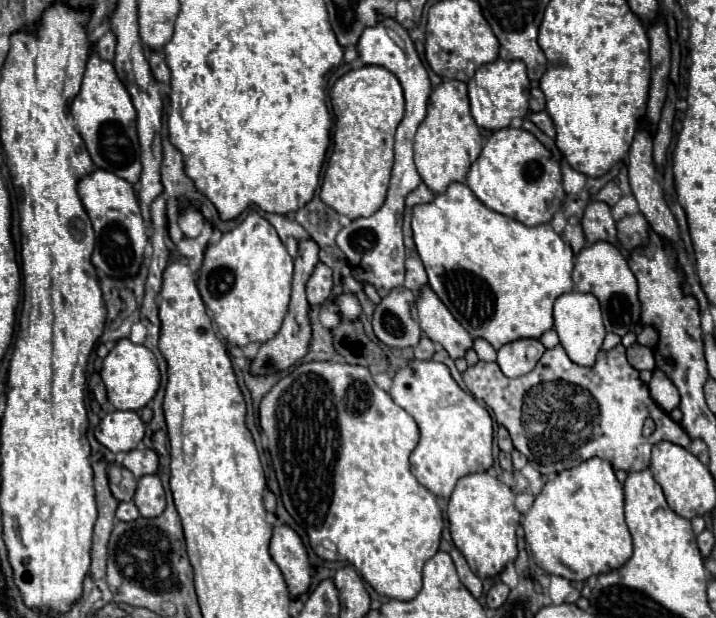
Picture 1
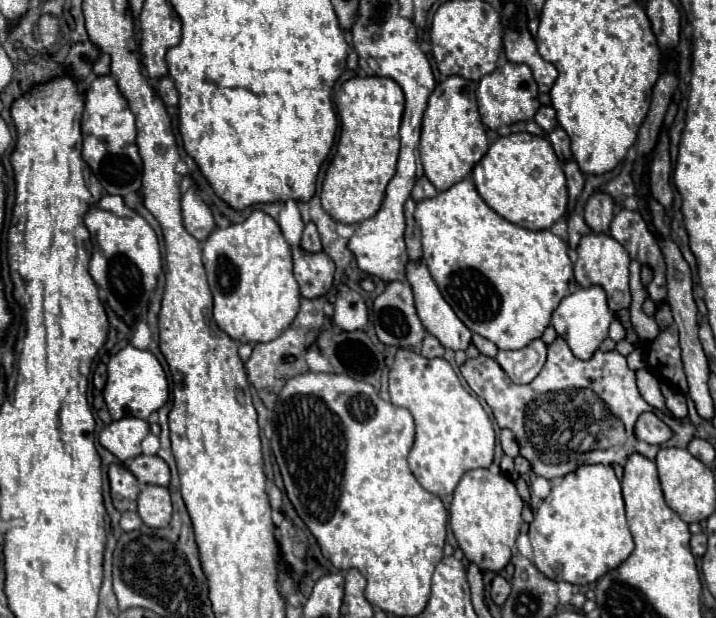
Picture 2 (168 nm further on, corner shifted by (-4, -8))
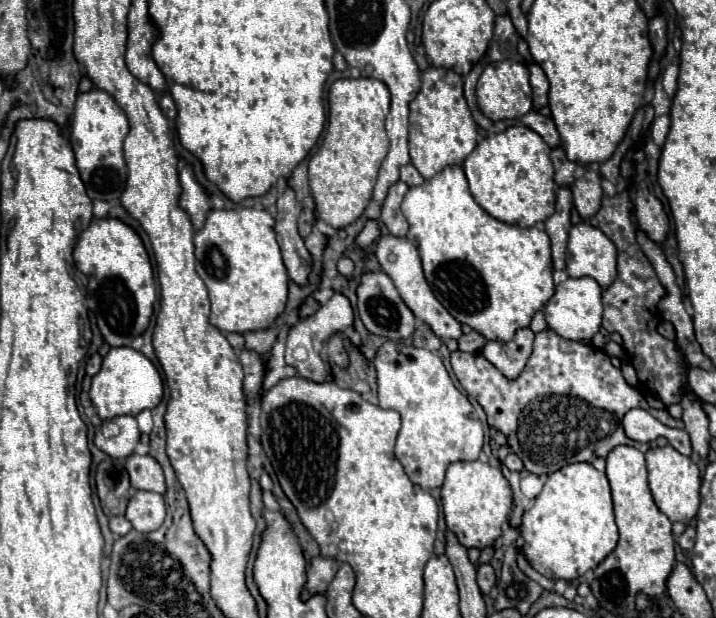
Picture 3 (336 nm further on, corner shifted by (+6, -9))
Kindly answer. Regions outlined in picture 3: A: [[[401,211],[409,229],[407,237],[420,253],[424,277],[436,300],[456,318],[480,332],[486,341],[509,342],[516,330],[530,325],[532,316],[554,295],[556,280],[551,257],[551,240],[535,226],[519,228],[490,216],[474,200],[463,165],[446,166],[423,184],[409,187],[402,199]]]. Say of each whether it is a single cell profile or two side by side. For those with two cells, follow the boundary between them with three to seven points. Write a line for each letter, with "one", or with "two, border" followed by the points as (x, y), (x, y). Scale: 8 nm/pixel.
A: one

